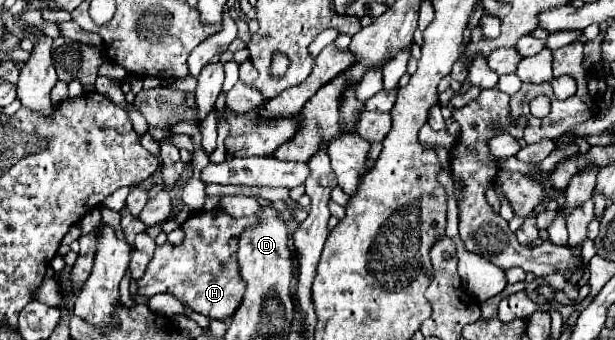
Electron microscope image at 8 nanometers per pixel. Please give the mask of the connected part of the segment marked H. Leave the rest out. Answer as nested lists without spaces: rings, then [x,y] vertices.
[[[199,210],[189,216],[183,224],[185,240],[179,246],[171,246],[165,242],[155,248],[155,256],[145,270],[145,276],[137,280],[137,288],[141,296],[153,296],[159,292],[171,292],[183,304],[189,304],[195,312],[201,312],[209,318],[225,320],[229,318],[245,292],[245,284],[239,276],[237,266],[237,240],[245,226],[257,222],[257,216],[247,216],[241,220],[233,220],[227,214],[213,214],[221,210]]]

